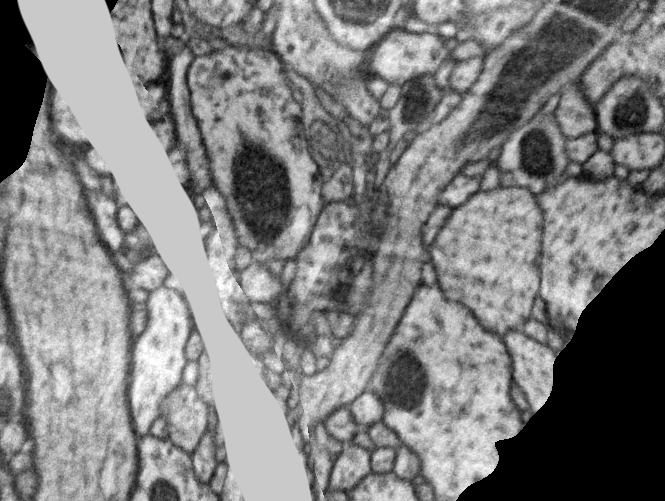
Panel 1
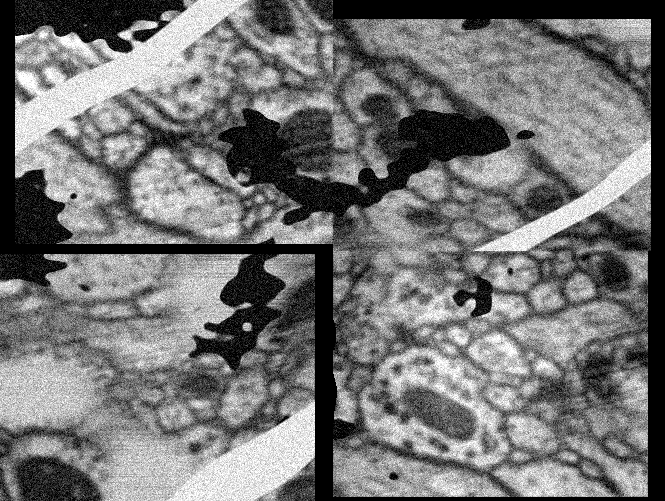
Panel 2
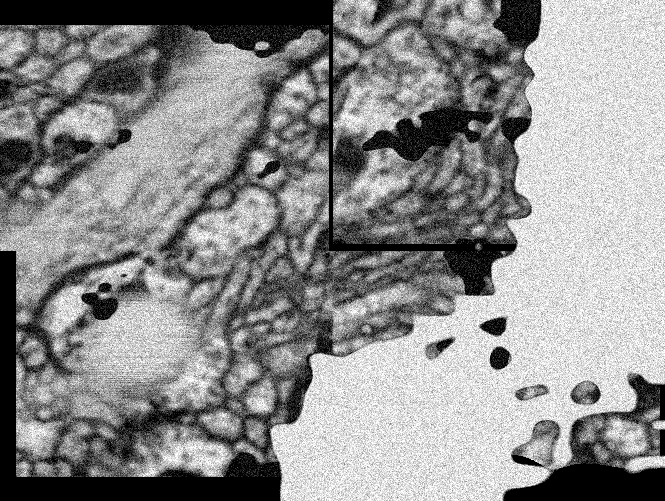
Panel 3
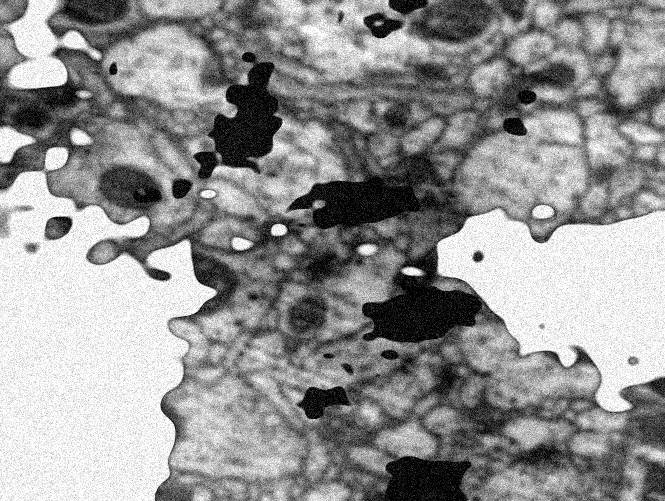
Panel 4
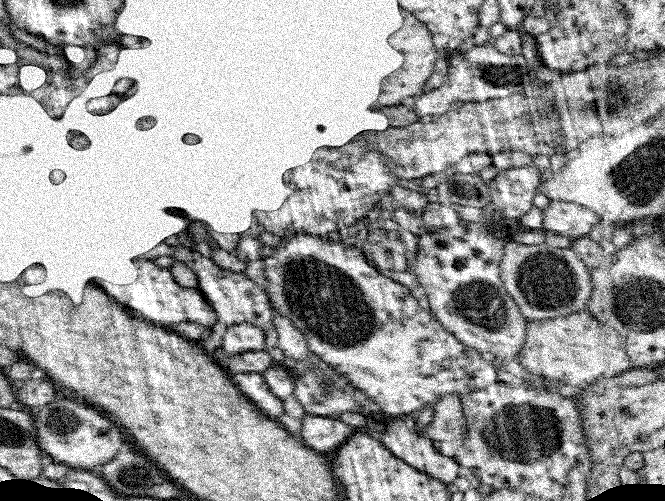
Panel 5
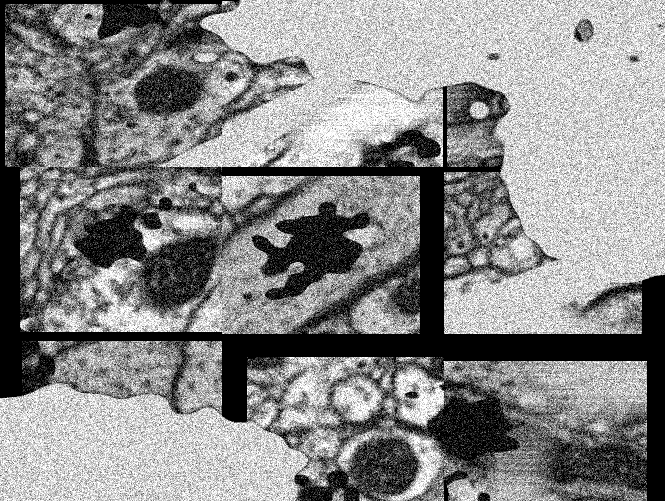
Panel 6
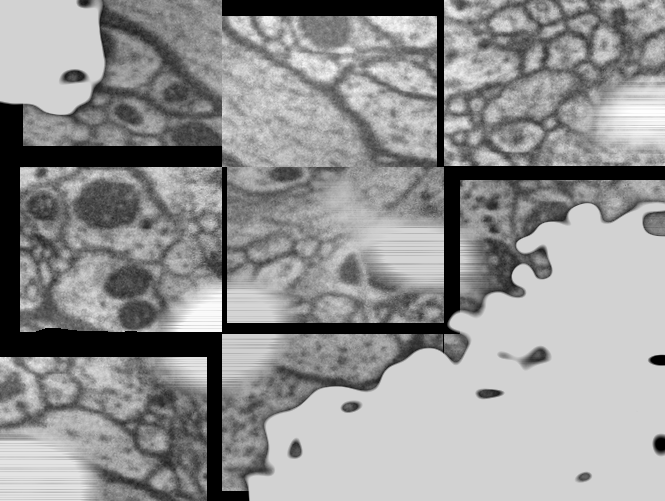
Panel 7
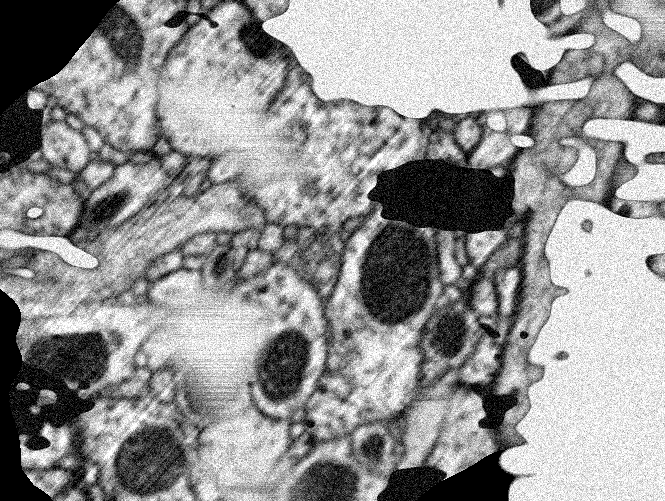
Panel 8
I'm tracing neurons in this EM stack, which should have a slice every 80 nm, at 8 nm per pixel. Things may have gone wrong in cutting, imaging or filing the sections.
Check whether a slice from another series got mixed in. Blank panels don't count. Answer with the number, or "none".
4

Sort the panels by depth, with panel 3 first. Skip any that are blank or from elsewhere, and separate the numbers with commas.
3, 6, 1, 2, 5, 8, 7

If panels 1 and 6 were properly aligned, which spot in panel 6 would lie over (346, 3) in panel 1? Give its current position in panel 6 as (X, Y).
(396, 471)

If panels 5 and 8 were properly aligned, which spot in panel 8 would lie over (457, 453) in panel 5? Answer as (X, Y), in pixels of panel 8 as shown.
(391, 465)

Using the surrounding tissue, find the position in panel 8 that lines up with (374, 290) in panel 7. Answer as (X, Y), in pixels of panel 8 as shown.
(113, 364)

